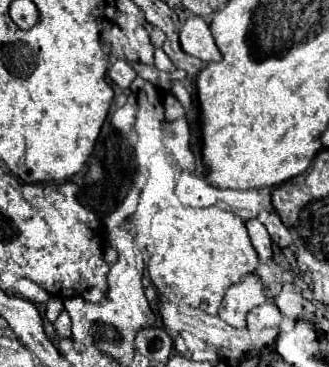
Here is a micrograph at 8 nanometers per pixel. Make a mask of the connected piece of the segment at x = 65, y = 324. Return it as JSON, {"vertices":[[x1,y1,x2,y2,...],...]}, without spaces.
{"vertices":[[67,312,59,314,59,318,55,320,55,328,57,328,61,338,69,338,71,336,71,318,67,316]]}

